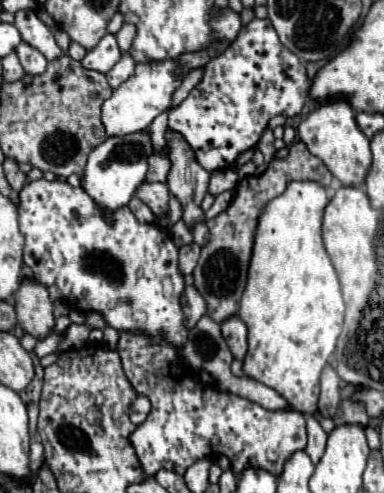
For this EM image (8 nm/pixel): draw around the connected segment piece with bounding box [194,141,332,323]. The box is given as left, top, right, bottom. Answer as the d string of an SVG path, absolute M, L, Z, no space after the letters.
M302 141L290 145L290 153L286 159L272 159L270 167L260 177L254 177L254 185L248 179L242 179L236 187L230 207L222 211L218 217L206 221L210 229L210 241L202 247L200 261L194 269L194 287L204 295L208 303L208 317L214 319L216 323L222 323L238 313L240 297L246 287L246 271L250 263L254 229L260 211L268 201L278 197L286 189L286 185L294 179L314 179L324 187L328 187L332 181L332 175L326 169L326 165L318 157L310 155L310 151Z

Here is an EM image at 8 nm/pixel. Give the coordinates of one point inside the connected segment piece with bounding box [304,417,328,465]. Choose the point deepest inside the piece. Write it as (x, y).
(317, 438)

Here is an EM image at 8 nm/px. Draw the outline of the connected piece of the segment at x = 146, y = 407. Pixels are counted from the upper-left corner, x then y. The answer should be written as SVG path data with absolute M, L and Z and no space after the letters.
M140 395L140 397L132 403L132 407L130 407L130 419L132 419L136 425L142 425L142 423L146 421L150 409L152 409L150 399L144 397L144 395Z

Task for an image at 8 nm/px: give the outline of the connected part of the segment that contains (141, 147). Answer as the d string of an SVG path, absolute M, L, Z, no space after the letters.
M148 131L130 133L124 137L108 137L102 145L98 145L90 153L86 169L80 177L80 187L104 213L114 213L126 207L146 177L148 171L146 161L150 157L150 151L152 151L152 141Z

